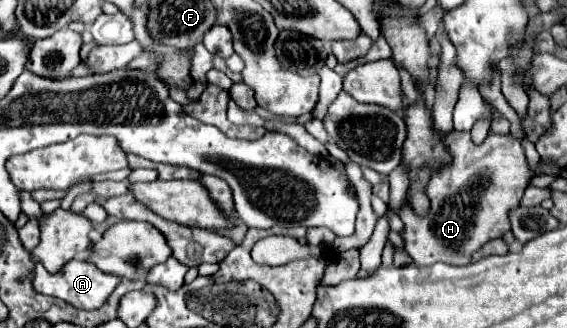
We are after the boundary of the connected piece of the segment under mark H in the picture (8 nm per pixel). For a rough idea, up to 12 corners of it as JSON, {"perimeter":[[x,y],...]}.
{"perimeter":[[467,131],[399,211],[417,267],[469,265],[511,229],[531,181],[523,143]]}

